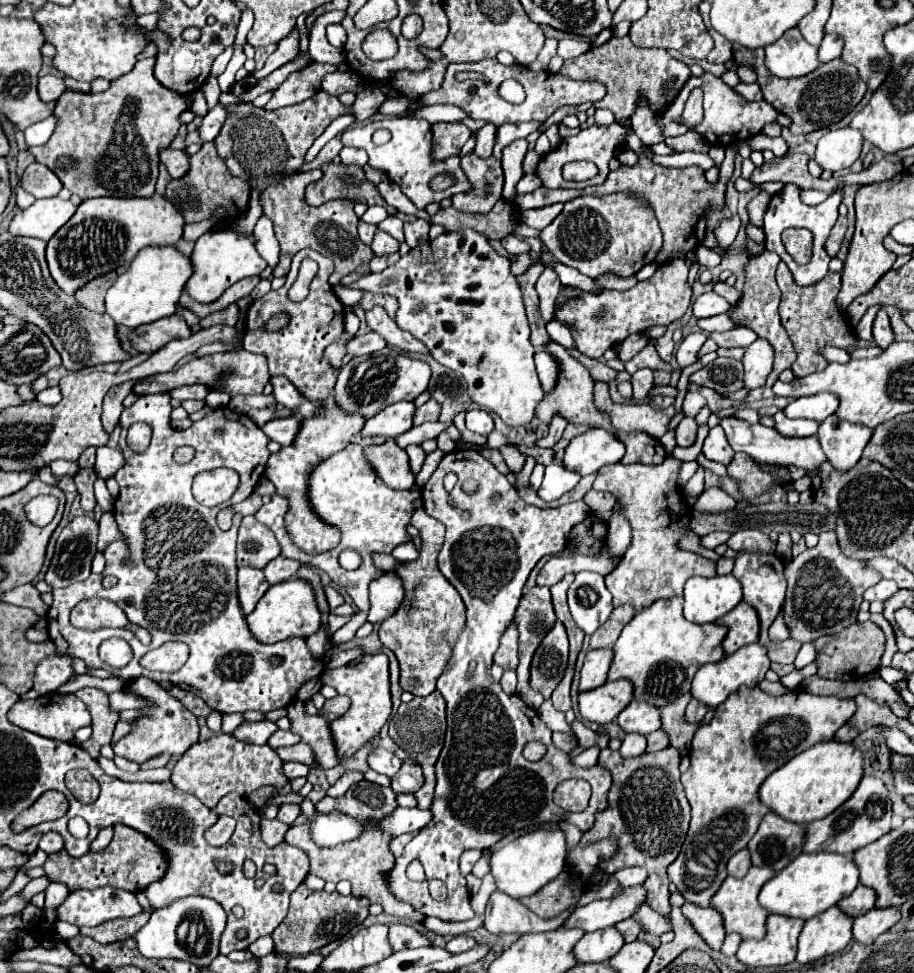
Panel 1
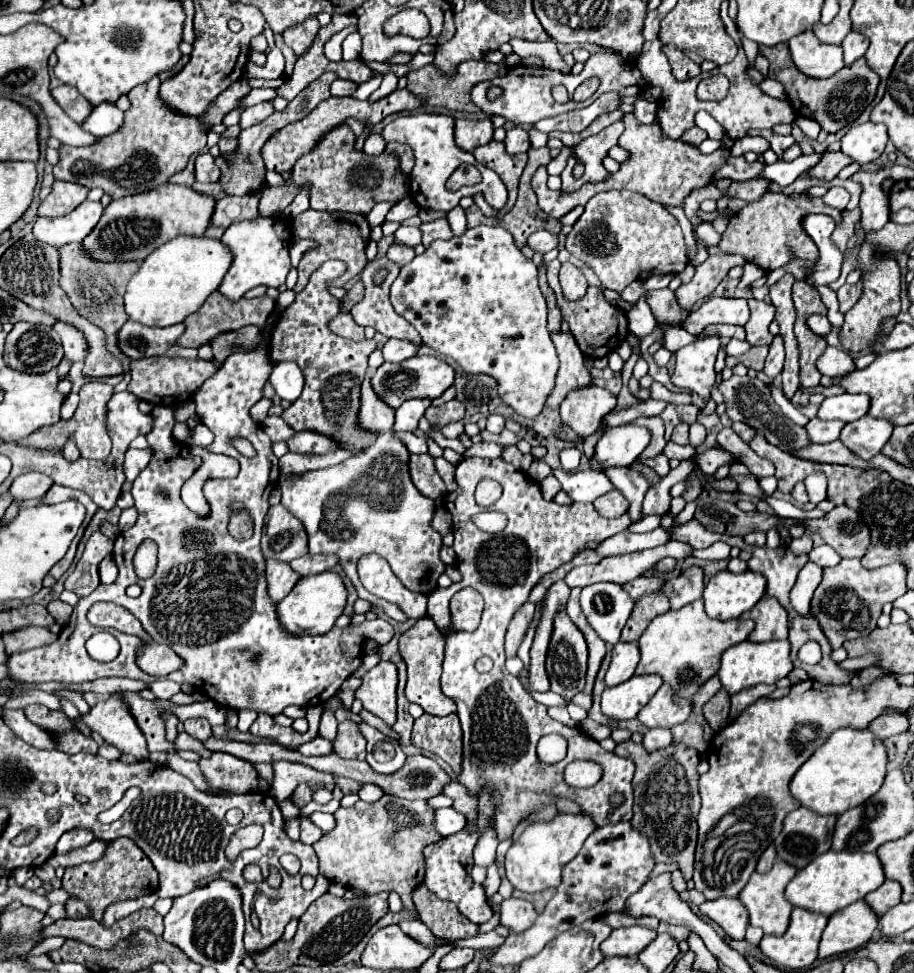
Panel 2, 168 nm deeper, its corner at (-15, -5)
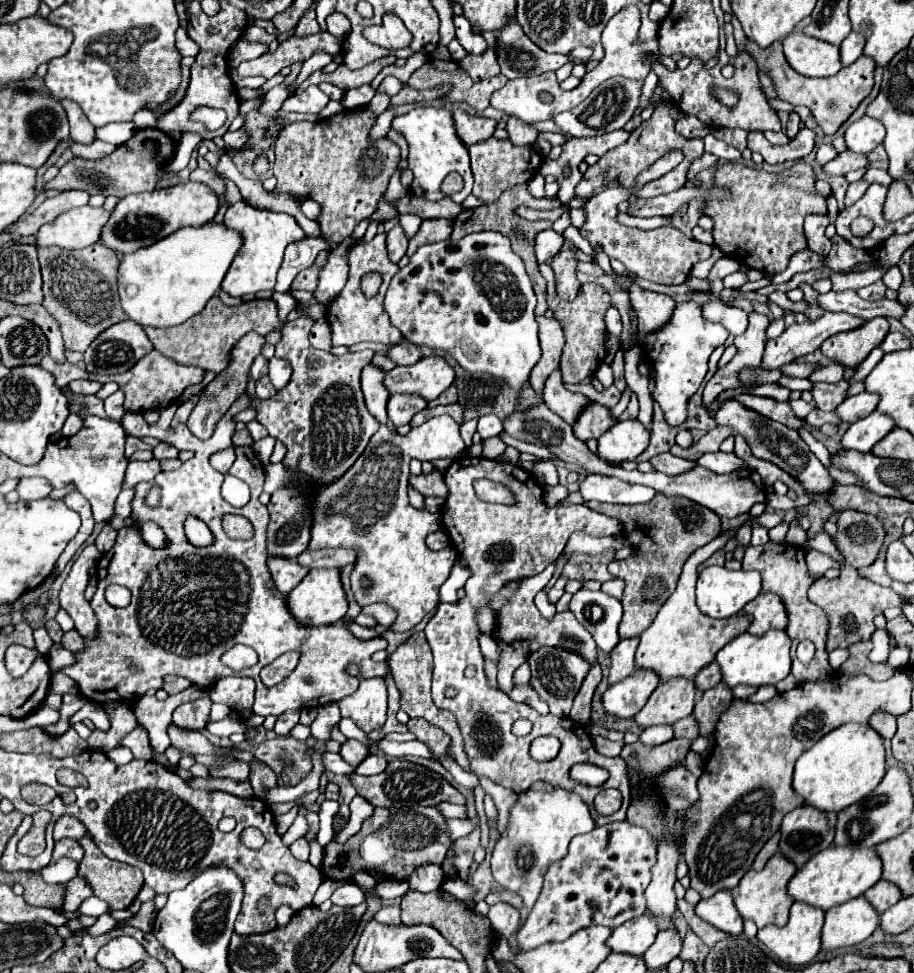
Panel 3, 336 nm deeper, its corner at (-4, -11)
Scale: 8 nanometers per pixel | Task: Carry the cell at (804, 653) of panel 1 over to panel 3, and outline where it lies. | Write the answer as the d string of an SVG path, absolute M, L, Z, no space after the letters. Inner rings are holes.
M835 649L835 651L829 651L829 665L837 671L849 657L849 651L847 649Z

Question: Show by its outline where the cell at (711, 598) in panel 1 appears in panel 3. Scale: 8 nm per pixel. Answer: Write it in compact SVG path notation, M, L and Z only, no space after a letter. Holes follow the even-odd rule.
M705 567L697 581L697 607L715 619L737 615L761 593L759 571Z

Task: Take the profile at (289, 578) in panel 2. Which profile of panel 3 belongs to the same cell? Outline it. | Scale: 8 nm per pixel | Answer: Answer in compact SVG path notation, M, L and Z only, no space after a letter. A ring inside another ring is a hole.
M281 555L271 557L267 565L269 565L271 577L273 577L277 589L285 595L289 591L293 591L303 581L303 577L309 573L309 567L301 567L295 559L285 559Z

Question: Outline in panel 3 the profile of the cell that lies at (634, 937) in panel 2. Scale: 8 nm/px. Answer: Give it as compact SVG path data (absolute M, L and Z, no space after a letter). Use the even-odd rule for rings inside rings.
M645 913L613 929L607 945L617 953L643 955L653 945L657 933L659 933L659 927L655 917Z

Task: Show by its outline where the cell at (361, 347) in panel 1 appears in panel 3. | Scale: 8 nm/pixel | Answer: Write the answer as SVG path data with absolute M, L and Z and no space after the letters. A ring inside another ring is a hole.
M403 341L401 345L397 345L397 347L393 347L389 351L389 357L397 365L413 365L413 363L417 363L423 357L423 353L421 353L421 349L417 345L413 345L409 341Z

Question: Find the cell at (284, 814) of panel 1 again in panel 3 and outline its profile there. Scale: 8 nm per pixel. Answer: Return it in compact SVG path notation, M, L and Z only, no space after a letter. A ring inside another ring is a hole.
M297 839L289 849L291 849L295 859L299 859L299 861L307 861L309 859L309 843L307 843L307 839Z

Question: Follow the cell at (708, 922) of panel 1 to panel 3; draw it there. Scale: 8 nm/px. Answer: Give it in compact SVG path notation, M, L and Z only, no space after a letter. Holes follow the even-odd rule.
M717 891L717 895L701 899L695 905L695 913L729 935L739 935L743 931L743 919L733 905L733 891Z

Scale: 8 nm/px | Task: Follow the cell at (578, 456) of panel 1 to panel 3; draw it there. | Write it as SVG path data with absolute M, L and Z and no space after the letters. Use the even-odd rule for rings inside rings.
M617 421L607 433L599 437L599 459L621 465L623 461L633 461L639 457L649 445L649 431L637 421Z

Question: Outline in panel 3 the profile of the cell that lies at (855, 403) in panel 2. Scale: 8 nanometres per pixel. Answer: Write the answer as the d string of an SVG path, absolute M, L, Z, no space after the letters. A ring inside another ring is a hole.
M863 391L859 395L847 397L835 409L835 413L843 423L855 423L855 421L867 417L869 413L873 413L875 409L877 409L877 395L873 395L871 391Z

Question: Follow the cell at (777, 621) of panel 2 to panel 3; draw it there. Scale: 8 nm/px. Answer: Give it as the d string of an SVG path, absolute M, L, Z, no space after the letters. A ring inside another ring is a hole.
M759 593L753 603L743 607L741 613L753 617L753 623L749 625L749 633L753 635L763 635L769 629L785 629L789 623L785 605L775 593Z

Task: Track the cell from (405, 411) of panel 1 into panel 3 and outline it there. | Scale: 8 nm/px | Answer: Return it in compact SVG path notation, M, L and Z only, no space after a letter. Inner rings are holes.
M391 395L387 401L387 413L393 425L407 425L411 417L427 407L427 399L421 395Z

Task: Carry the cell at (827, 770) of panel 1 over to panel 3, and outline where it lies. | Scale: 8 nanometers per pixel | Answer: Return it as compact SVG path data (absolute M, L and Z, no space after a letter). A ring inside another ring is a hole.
M845 723L821 737L797 759L793 789L807 805L839 813L871 793L881 783L885 771L885 747L883 739L877 737L877 731L871 731L867 723Z

